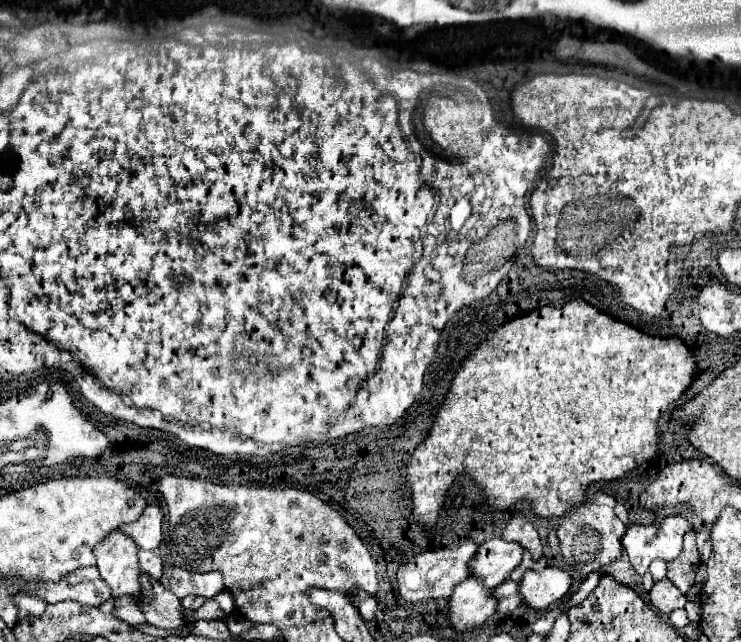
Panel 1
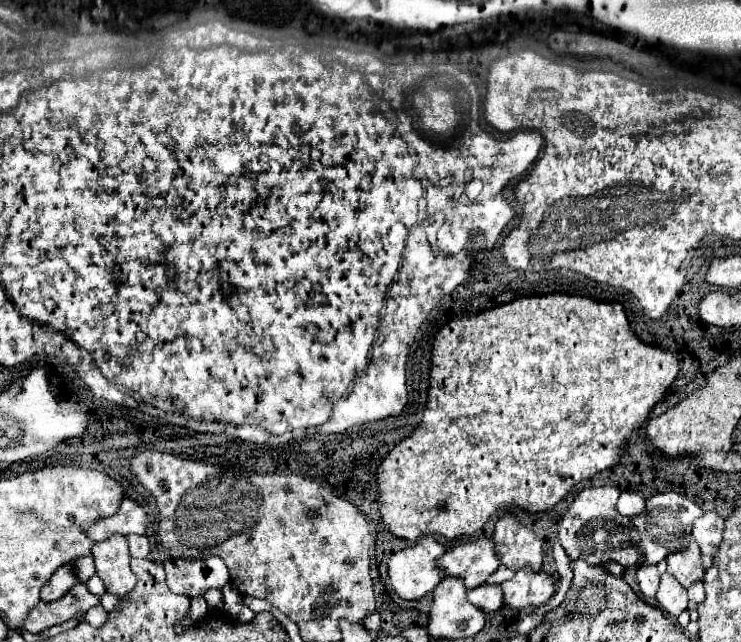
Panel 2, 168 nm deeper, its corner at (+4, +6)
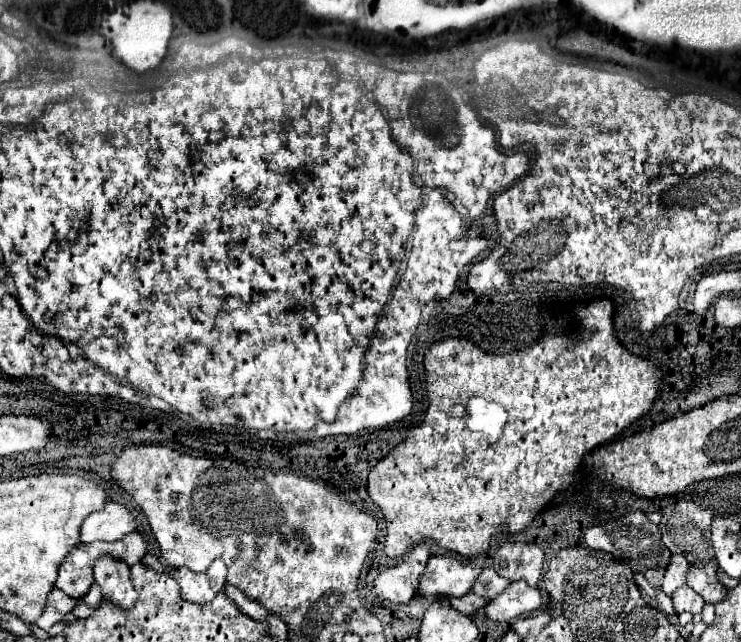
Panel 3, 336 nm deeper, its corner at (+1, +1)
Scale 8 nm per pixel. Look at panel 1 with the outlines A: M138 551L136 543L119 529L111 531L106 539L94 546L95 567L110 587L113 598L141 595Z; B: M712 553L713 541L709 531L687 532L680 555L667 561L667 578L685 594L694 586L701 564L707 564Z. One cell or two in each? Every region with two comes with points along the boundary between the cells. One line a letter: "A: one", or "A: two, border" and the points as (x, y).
A: one
B: two, border (695, 533), (696, 546), (701, 563)

